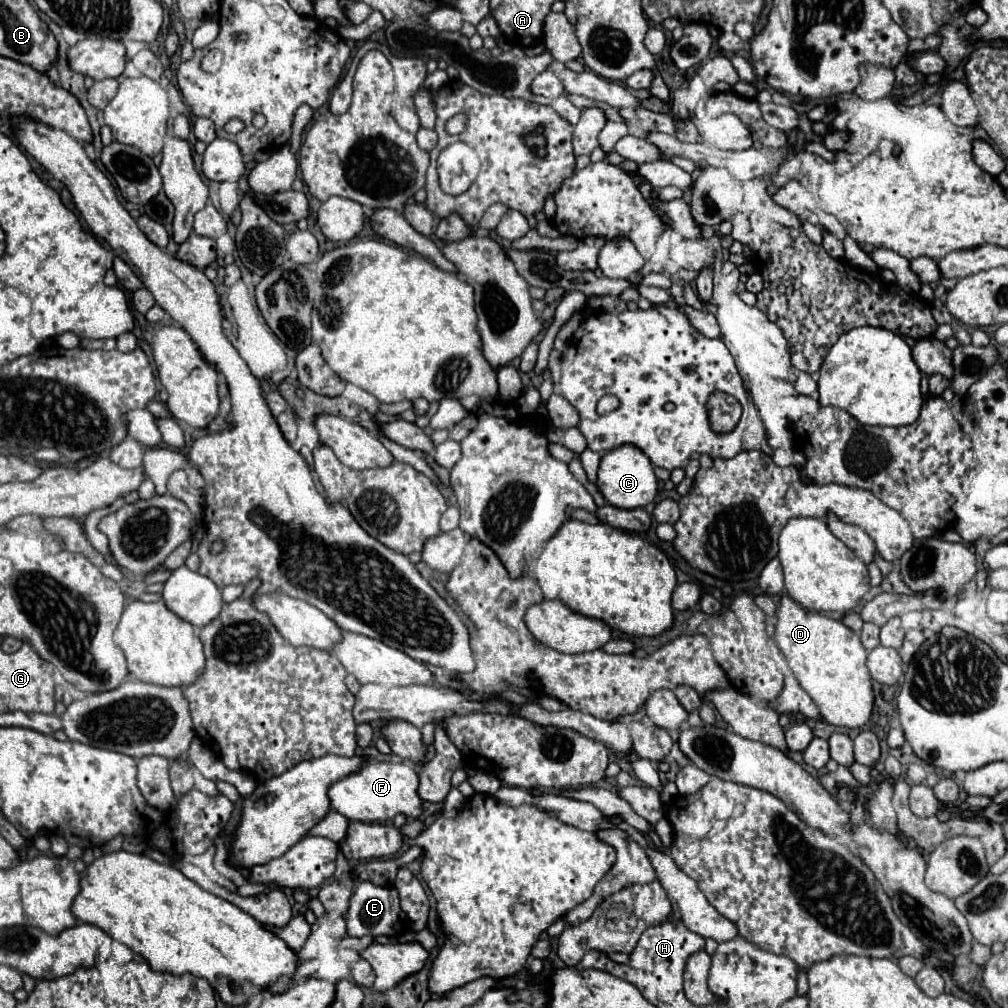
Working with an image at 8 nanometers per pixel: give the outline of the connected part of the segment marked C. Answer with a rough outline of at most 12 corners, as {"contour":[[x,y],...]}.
{"contour":[[633,445],[603,455],[597,487],[619,509],[657,495],[649,457]]}

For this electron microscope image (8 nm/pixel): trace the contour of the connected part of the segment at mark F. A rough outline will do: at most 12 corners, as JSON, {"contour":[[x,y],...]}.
{"contour":[[367,761],[327,791],[351,821],[421,813],[415,765]]}

